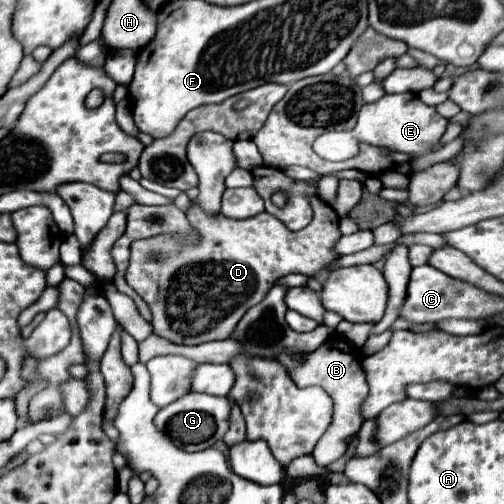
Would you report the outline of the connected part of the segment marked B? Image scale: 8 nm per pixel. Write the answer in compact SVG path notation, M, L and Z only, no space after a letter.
M335 332L333 336L329 336L329 340L325 340L325 344L321 348L309 352L309 356L303 356L301 362L291 352L285 352L285 356L273 356L273 358L285 366L285 370L289 372L289 376L293 378L293 382L297 386L301 386L301 388L321 386L335 402L333 422L313 450L315 462L321 467L327 467L331 462L335 462L337 458L341 458L345 454L347 438L355 436L357 430L363 424L363 420L361 420L361 400L365 400L365 396L369 394L369 386L367 386L367 380L365 380L365 372L359 364L359 360L361 360L359 352L353 344L349 346L349 340L345 340L345 336Z

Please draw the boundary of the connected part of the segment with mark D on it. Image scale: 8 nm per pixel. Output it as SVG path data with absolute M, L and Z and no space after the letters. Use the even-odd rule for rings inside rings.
M315 198L313 202L313 220L299 232L291 232L289 228L285 228L285 224L281 224L275 216L263 212L257 214L253 218L247 220L231 220L225 218L223 214L217 216L207 216L205 212L201 212L201 208L193 202L191 210L187 212L187 220L191 224L191 228L197 230L199 234L199 244L187 244L183 240L179 240L179 236L175 234L161 234L155 238L147 238L147 240L137 240L130 247L129 268L125 272L125 280L131 284L131 288L135 292L141 294L141 298L147 302L147 306L153 312L153 334L171 340L173 344L187 344L187 346L195 346L195 344L203 344L203 342L211 342L211 340L225 340L233 334L237 322L243 318L243 314L259 304L265 294L267 288L271 288L279 278L287 276L287 274L307 274L307 276L315 276L319 274L327 264L331 264L337 254L333 252L335 242L339 240L339 216L335 214L335 210L321 202L319 198ZM143 246L153 246L151 252L159 252L161 258L165 260L155 260L149 256L143 256ZM185 270L193 270L189 274L185 274L185 290L181 290L181 272Z

